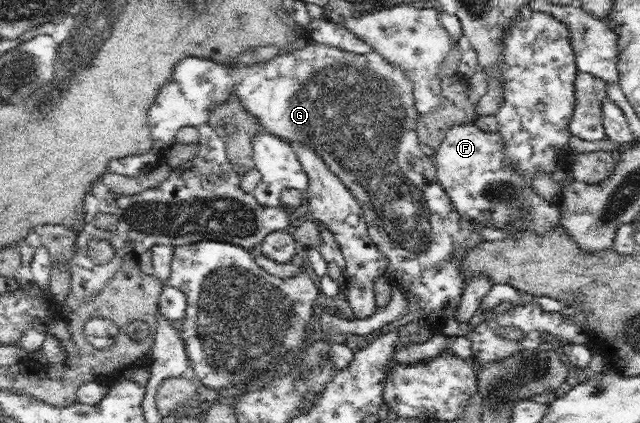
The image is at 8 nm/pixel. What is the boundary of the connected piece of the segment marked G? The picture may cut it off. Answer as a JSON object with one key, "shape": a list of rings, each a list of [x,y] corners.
{"shape":[[[311,41],[297,52],[277,55],[257,66],[235,67],[197,57],[183,59],[177,63],[173,76],[159,91],[148,111],[148,126],[153,138],[151,149],[145,154],[115,158],[109,163],[107,171],[129,177],[151,171],[164,160],[181,127],[198,128],[208,123],[210,110],[219,107],[231,95],[235,95],[243,108],[257,118],[263,130],[272,130],[293,148],[305,144],[317,152],[360,203],[372,243],[389,260],[384,275],[392,281],[399,281],[401,291],[419,302],[421,318],[418,325],[445,331],[448,323],[454,322],[464,292],[459,261],[467,249],[483,243],[484,239],[477,229],[485,227],[485,224],[475,220],[463,221],[453,206],[437,179],[433,158],[427,157],[419,145],[416,123],[420,113],[415,108],[413,81],[405,76],[399,65],[387,61],[372,49],[368,53],[357,54],[337,47],[317,46],[315,41]]]}

